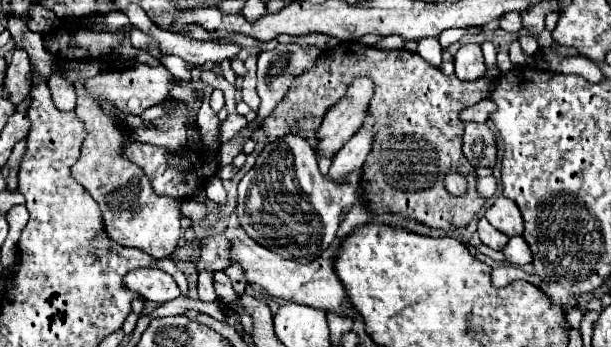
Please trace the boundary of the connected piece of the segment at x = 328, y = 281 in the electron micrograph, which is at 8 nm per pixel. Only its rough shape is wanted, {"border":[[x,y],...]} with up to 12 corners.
{"border":[[353,205],[337,239],[311,263],[279,257],[241,227],[231,261],[273,297],[355,319],[333,271],[341,237],[373,221]]}

